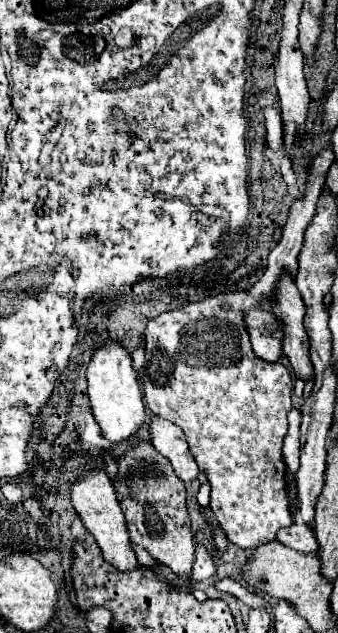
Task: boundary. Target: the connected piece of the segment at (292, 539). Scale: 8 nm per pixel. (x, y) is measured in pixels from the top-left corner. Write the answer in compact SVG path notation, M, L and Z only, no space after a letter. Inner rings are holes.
M294 522L288 528L282 528L282 532L278 532L276 540L280 540L284 546L298 550L298 552L318 552L318 542L314 536L314 528L304 524L304 522Z

